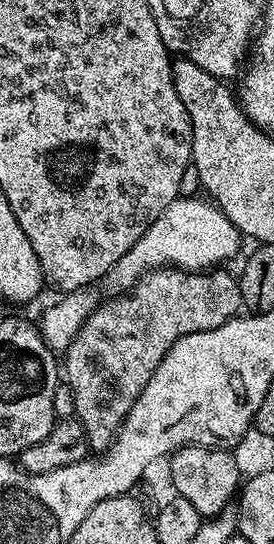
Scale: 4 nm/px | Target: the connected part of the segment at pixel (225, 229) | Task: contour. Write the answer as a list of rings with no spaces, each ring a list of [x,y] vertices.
[[[187,194],[174,200],[151,223],[149,230],[137,238],[134,246],[111,267],[101,281],[102,287],[112,288],[112,293],[122,294],[152,268],[182,268],[184,272],[201,272],[223,266],[219,264],[237,255],[241,237],[233,222],[229,222],[229,218],[225,218],[223,211],[210,199],[195,199],[199,198]]]

